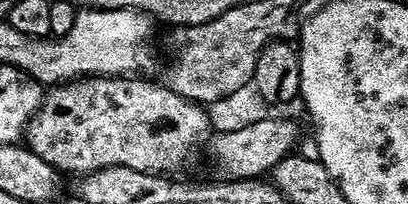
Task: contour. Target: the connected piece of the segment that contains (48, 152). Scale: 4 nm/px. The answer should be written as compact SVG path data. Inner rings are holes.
M91 75L50 86L44 92L40 109L29 118L29 124L26 125L23 136L24 142L27 144L29 150L35 153L35 157L43 157L43 161L47 161L47 165L51 165L59 173L70 171L73 177L87 175L90 171L98 171L104 167L126 167L127 169L139 169L140 171L151 171L154 173L180 172L177 170L180 167L187 166L189 158L200 147L202 150L210 138L209 115L205 112L208 110L202 104L194 103L193 100L185 99L179 93L175 93L171 88L165 86L164 82L157 81L157 83L152 83L151 80L145 78L149 77L106 77L104 75Z

